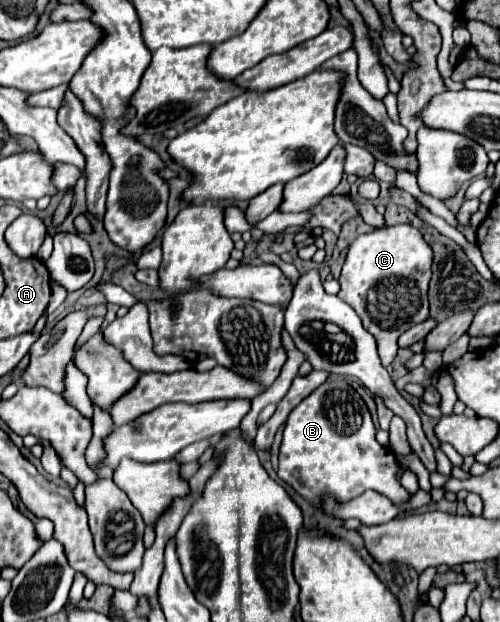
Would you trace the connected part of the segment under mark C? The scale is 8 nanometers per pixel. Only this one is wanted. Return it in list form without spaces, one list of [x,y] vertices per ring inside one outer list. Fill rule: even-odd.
[[[410,224],[386,226],[380,230],[372,230],[368,234],[360,234],[348,248],[344,268],[340,274],[342,288],[338,292],[338,298],[342,298],[346,304],[350,304],[356,310],[364,328],[376,338],[382,366],[388,366],[396,358],[400,334],[406,332],[410,326],[424,322],[428,318],[426,294],[428,294],[428,282],[430,282],[430,262],[432,262],[430,246],[426,246],[418,228]]]

